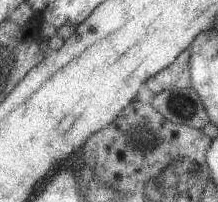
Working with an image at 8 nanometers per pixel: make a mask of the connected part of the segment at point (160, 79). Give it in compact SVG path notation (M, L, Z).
M188 49L181 50L165 69L149 76L145 84L154 95L163 90L190 87Z

